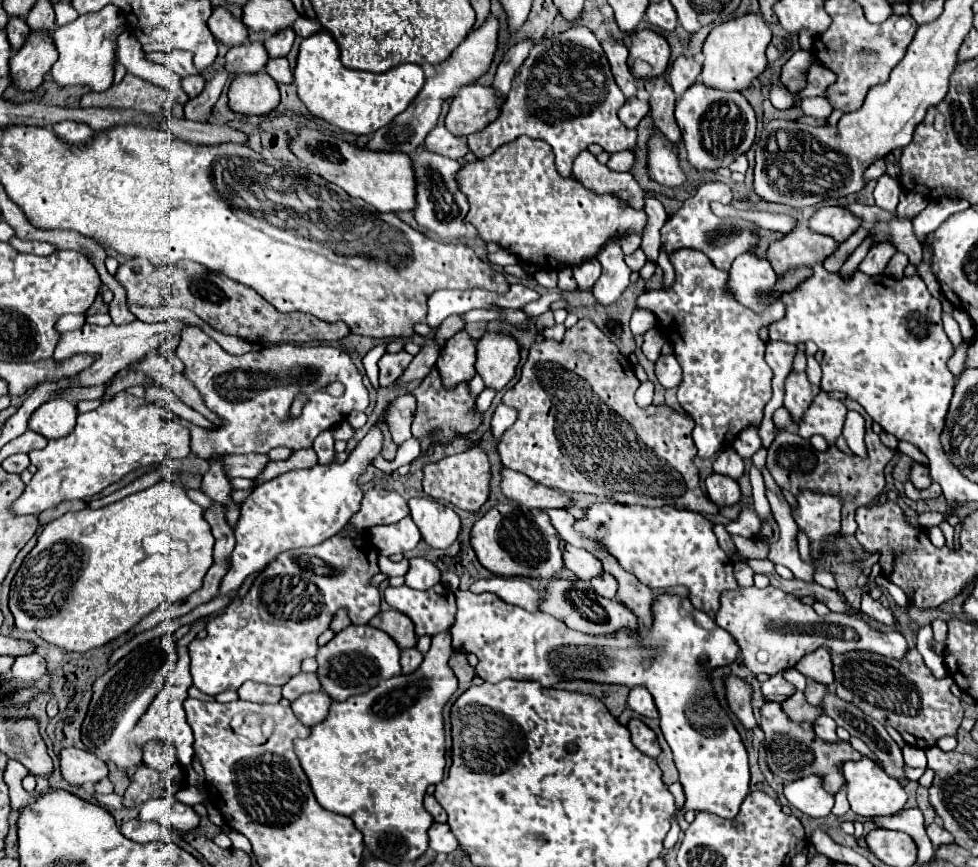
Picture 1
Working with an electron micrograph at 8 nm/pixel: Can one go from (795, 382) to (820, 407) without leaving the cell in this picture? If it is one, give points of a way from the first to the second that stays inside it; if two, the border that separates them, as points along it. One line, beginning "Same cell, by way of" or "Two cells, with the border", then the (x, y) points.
Two cells, with the border (795, 426), (802, 419), (807, 408), (810, 407), (812, 401), (814, 401), (814, 398), (820, 393), (821, 390)

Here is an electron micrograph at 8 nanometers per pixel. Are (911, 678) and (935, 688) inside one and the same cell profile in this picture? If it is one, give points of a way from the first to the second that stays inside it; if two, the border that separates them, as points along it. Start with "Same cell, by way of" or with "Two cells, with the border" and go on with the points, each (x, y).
Same cell, by way of (923, 682)

